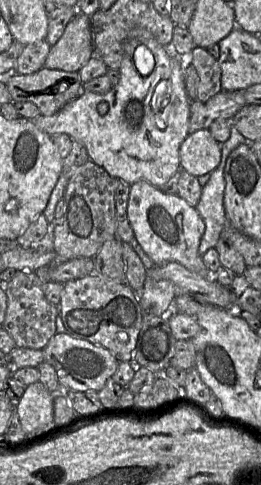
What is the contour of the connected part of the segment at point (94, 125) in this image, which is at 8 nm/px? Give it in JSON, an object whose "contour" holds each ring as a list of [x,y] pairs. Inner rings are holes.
{"contour":[[[135,28],[132,36],[123,42],[125,57],[120,67],[119,83],[106,94],[97,94],[84,90],[75,100],[51,116],[39,115],[32,123],[53,136],[58,133],[69,135],[74,141],[83,144],[89,159],[104,168],[112,177],[127,184],[146,181],[152,186],[161,188],[180,169],[180,146],[189,132],[190,99],[185,82],[185,64],[187,57],[170,52],[167,45],[161,45],[153,35],[144,28]],[[139,46],[148,47],[154,54],[156,65],[148,75],[142,75],[136,66],[134,53]]]}

